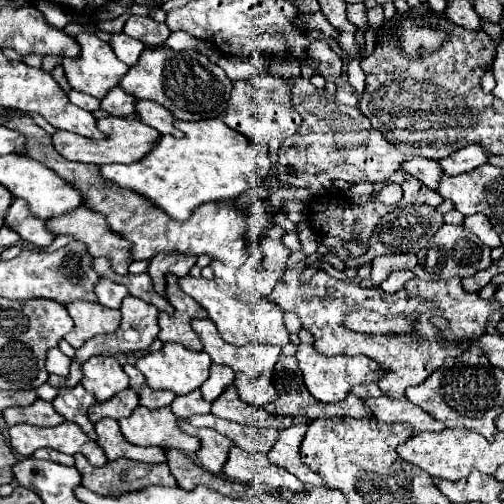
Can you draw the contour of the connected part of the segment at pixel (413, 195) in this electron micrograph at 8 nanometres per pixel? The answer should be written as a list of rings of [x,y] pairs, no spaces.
[[[401,169],[397,173],[393,173],[387,183],[399,183],[403,187],[403,199],[401,199],[401,203],[411,203],[411,205],[421,203],[421,205],[437,207],[443,201],[443,197],[437,191],[431,191],[419,179],[413,179],[413,175],[407,175]]]

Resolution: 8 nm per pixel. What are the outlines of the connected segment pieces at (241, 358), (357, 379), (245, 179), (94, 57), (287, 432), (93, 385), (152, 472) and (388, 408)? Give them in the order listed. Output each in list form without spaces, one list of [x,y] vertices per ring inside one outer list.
[[[193,319],[191,323],[193,331],[197,331],[201,343],[203,343],[203,351],[209,353],[211,361],[217,363],[217,365],[227,365],[235,371],[235,385],[237,391],[239,391],[239,397],[255,407],[265,407],[267,403],[273,403],[277,401],[277,391],[273,387],[273,365],[277,363],[277,357],[281,353],[281,347],[273,347],[273,345],[245,345],[243,349],[241,347],[235,347],[235,345],[229,345],[221,339],[215,323],[211,319]]]
[[[299,345],[295,357],[297,357],[299,369],[303,373],[303,381],[305,381],[307,391],[317,401],[323,401],[323,403],[339,403],[341,399],[345,399],[349,395],[351,387],[361,385],[361,383],[377,381],[383,375],[381,365],[377,361],[365,357],[365,355],[357,355],[357,357],[347,357],[347,355],[325,357],[321,353],[317,353],[313,345]]]
[[[205,119],[205,121],[175,121],[179,123],[179,129],[185,133],[183,139],[177,139],[173,135],[161,135],[157,145],[149,155],[145,155],[141,161],[131,165],[101,165],[101,175],[121,187],[133,189],[139,195],[151,199],[157,207],[161,207],[167,215],[171,215],[177,221],[189,219],[195,207],[209,203],[209,201],[221,201],[221,199],[235,199],[243,191],[257,187],[265,181],[271,169],[267,145],[263,143],[249,143],[245,135],[233,131],[227,127],[221,119]]]
[[[81,33],[77,41],[81,45],[81,57],[61,59],[65,75],[73,89],[103,99],[107,91],[119,85],[119,79],[129,67],[121,63],[109,43],[101,41],[97,35]]]
[[[299,423],[299,425],[293,425],[289,429],[283,429],[279,433],[279,439],[275,443],[275,447],[269,451],[269,461],[287,469],[289,473],[293,473],[299,481],[303,481],[305,485],[325,485],[325,481],[313,473],[303,461],[301,461],[301,455],[299,455],[299,447],[301,447],[301,441],[305,437],[305,431],[307,431],[307,423]]]
[[[91,357],[83,365],[81,385],[97,397],[97,401],[109,401],[113,395],[127,389],[129,379],[115,357]]]
[[[77,453],[75,455],[75,467],[77,471],[83,475],[83,485],[97,493],[97,495],[105,495],[105,497],[119,497],[125,493],[133,493],[133,491],[141,491],[149,485],[167,485],[167,487],[177,487],[177,481],[173,479],[169,467],[165,463],[161,465],[147,465],[141,461],[131,461],[131,459],[117,459],[117,461],[109,461],[103,467],[93,467],[85,455]]]
[[[387,395],[381,397],[371,397],[365,401],[365,405],[373,411],[373,417],[385,421],[385,423],[409,423],[413,425],[415,433],[423,431],[443,431],[445,425],[437,419],[433,419],[429,413],[425,413],[421,407],[413,405],[405,397],[401,399],[389,399]]]

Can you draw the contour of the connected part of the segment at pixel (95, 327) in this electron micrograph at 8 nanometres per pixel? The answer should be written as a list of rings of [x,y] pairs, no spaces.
[[[69,303],[67,305],[69,315],[75,321],[75,327],[71,333],[65,335],[65,341],[73,347],[79,349],[87,339],[103,333],[113,333],[117,331],[121,323],[121,313],[101,307],[99,303]]]

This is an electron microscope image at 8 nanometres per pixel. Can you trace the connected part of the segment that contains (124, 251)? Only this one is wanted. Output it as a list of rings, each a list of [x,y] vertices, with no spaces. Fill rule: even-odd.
[[[81,205],[71,213],[49,219],[47,225],[55,235],[73,235],[83,241],[93,257],[109,257],[115,273],[129,273],[129,265],[133,263],[131,243],[121,235],[113,233],[113,229],[107,225],[105,215]]]

